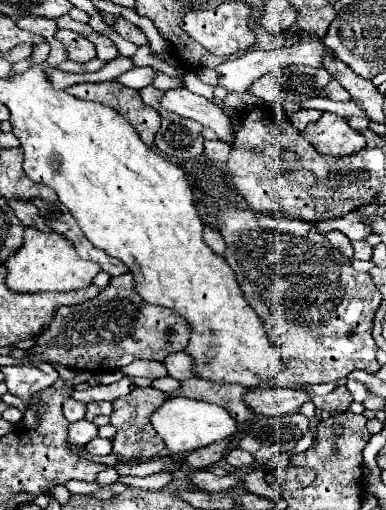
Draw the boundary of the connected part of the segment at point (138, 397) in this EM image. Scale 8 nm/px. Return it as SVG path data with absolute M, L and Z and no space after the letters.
M147 386L147 388L135 388L131 394L121 396L113 402L113 412L111 412L111 424L117 428L117 436L113 438L113 452L119 454L123 462L127 460L139 460L139 458L153 458L163 450L163 440L159 440L159 434L151 428L149 416L167 400L167 394Z

